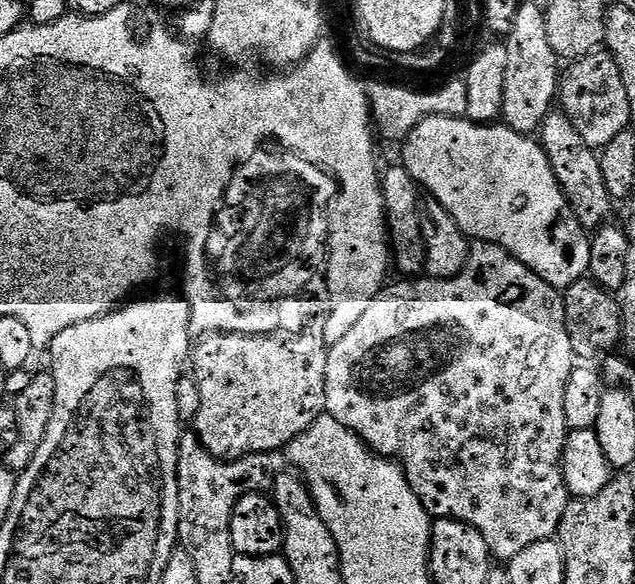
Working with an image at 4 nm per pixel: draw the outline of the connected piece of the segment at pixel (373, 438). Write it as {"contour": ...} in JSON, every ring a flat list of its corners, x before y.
{"contour":[[486,242,476,243,468,251,463,271,453,278,419,278,414,282,416,284,401,285,395,296,383,294,372,300,349,334,329,348,325,366,325,412,354,432,375,455,398,463,428,516,460,520,468,528,475,528,485,538,492,557,506,562,525,546,552,539,558,533,559,523,567,509,569,493,563,481,563,447,569,431,565,418,565,386,569,374,577,367,577,357,565,322,563,297,560,289,529,270,500,244]]}

